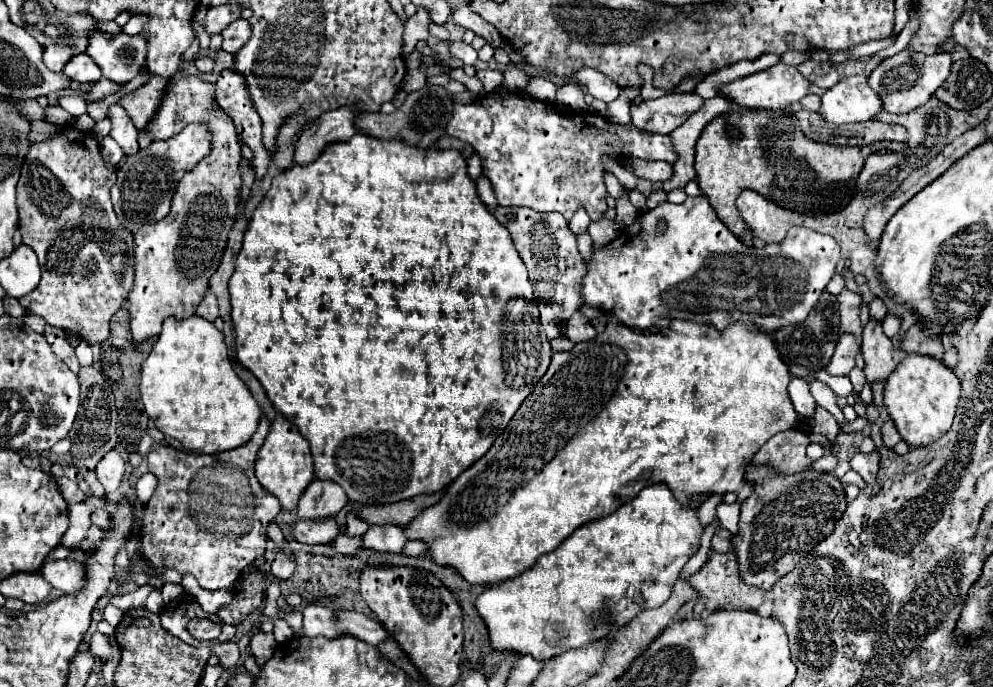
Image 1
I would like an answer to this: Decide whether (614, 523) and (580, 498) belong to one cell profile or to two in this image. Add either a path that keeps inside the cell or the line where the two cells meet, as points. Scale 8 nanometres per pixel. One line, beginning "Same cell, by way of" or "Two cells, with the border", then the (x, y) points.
Two cells, with the border (557, 549), (577, 528), (584, 526), (587, 522), (609, 516), (609, 514), (615, 512), (624, 503), (634, 500), (635, 496), (643, 488), (652, 484)

